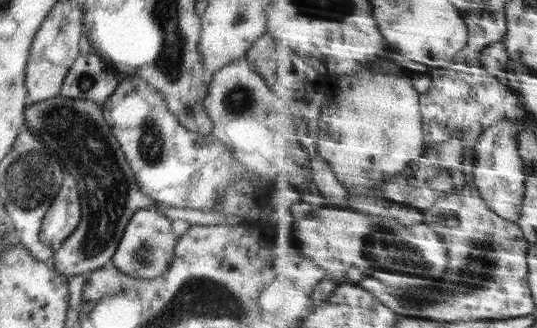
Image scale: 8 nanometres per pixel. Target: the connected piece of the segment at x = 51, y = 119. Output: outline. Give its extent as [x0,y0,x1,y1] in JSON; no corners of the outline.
[25,95,161,276]

